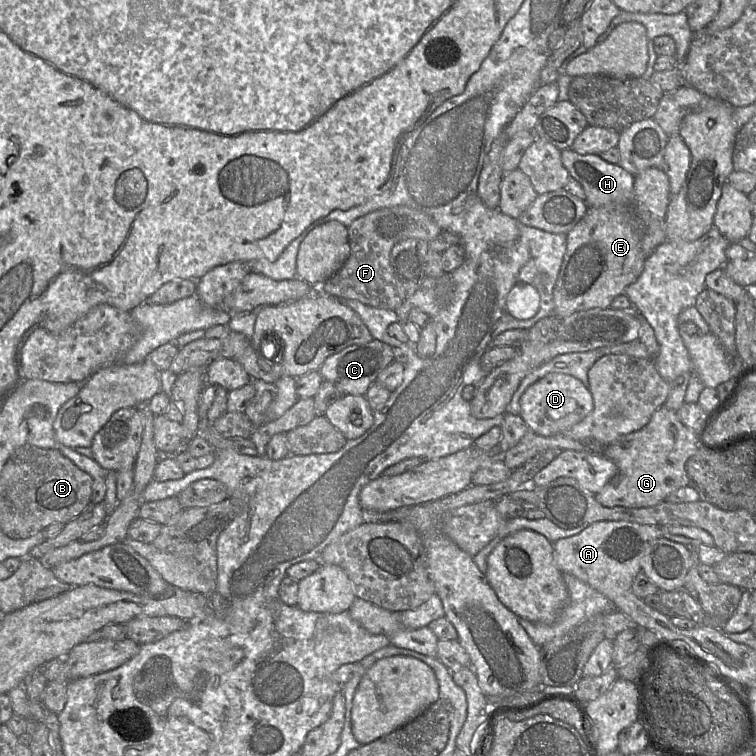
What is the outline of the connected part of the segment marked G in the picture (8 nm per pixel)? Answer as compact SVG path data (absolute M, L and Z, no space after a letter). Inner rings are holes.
M664 405L659 407L642 429L619 437L603 449L603 456L616 465L617 472L602 490L594 495L596 501L608 508L646 508L662 503L672 492L688 486L686 462L699 450L695 433L680 422L677 411Z

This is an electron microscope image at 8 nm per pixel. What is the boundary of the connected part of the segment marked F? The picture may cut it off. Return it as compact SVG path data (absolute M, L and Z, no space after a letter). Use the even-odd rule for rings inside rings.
M407 206L382 208L357 218L348 227L350 256L342 268L325 281L321 288L324 293L337 299L358 300L374 308L396 310L408 294L390 263L393 247L409 238L430 242L442 231L429 215Z

